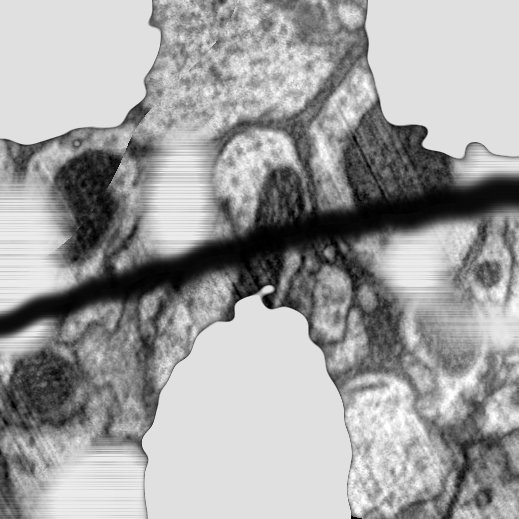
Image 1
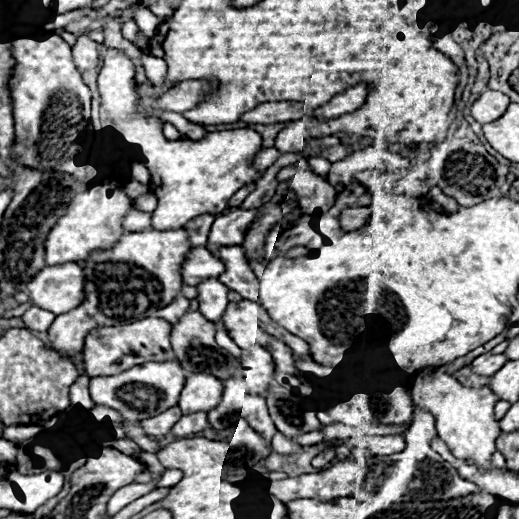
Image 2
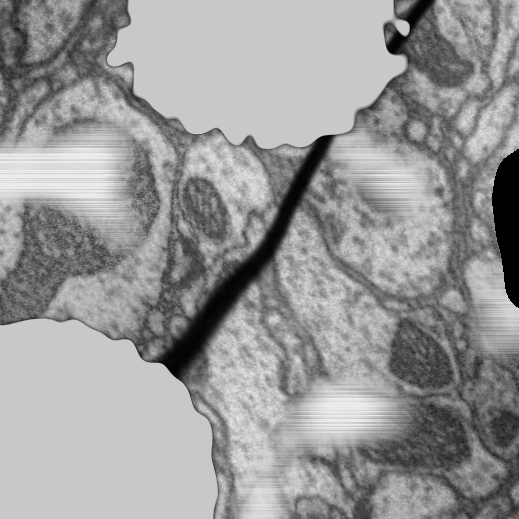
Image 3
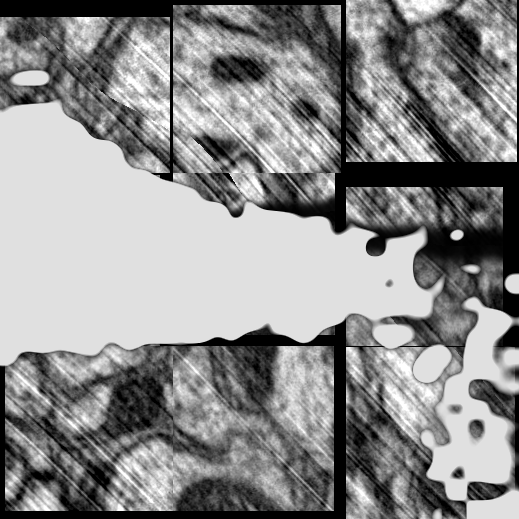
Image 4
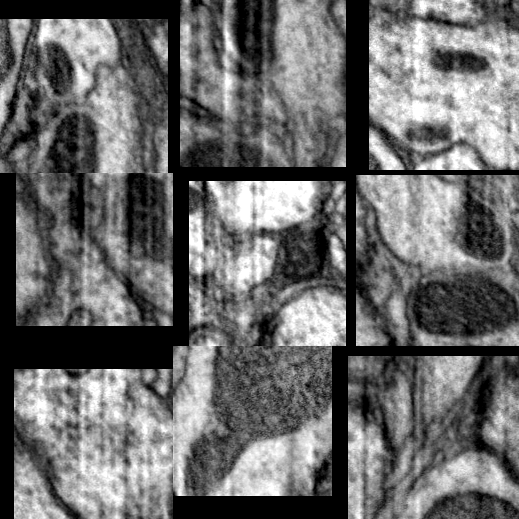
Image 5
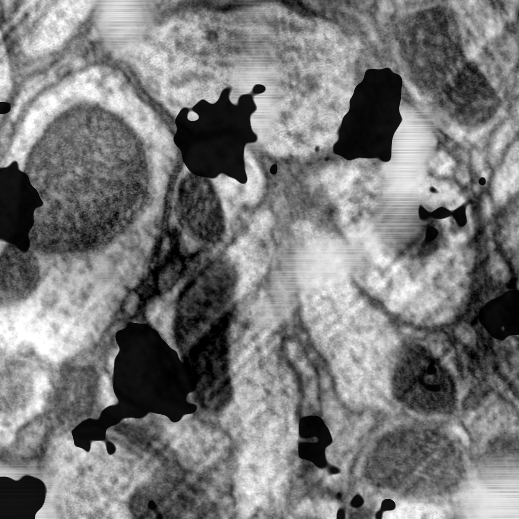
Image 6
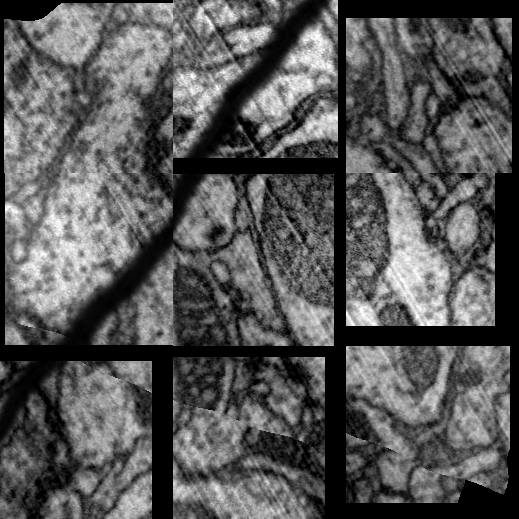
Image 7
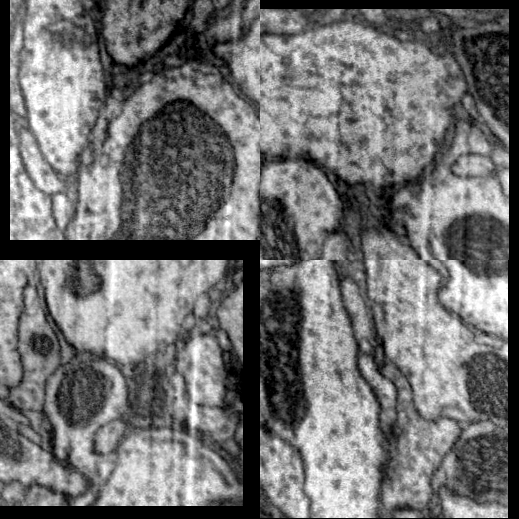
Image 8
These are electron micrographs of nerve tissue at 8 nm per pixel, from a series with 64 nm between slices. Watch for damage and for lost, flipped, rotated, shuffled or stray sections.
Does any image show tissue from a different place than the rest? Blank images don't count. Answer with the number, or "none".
2

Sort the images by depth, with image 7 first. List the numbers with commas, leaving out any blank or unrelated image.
7, 4, 5, 3, 6, 8, 1

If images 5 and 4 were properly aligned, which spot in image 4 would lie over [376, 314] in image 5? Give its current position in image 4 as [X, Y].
[379, 493]

